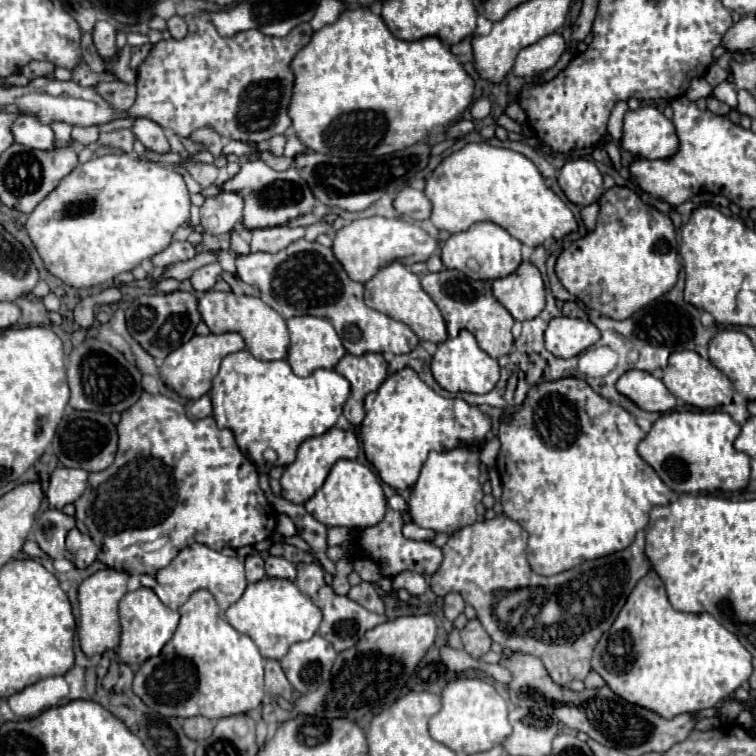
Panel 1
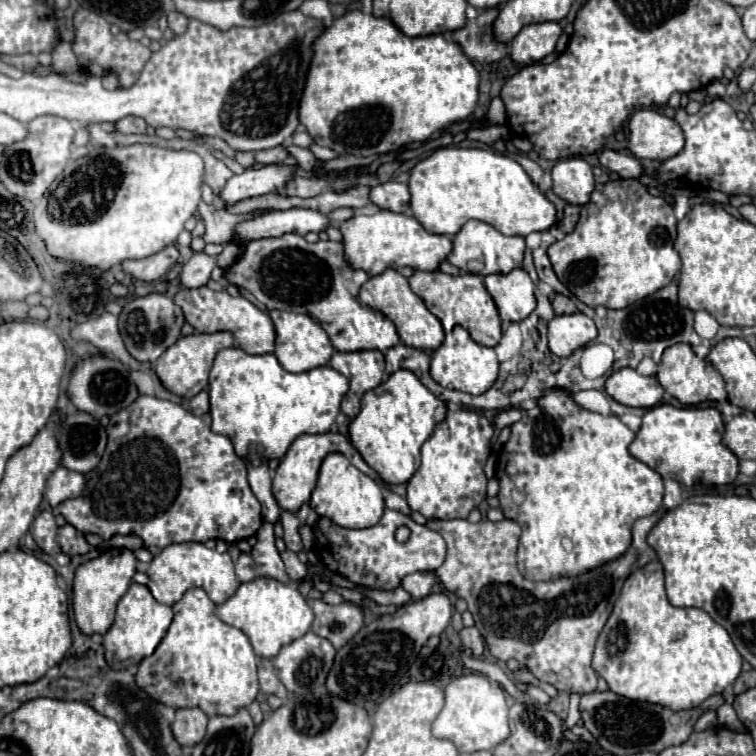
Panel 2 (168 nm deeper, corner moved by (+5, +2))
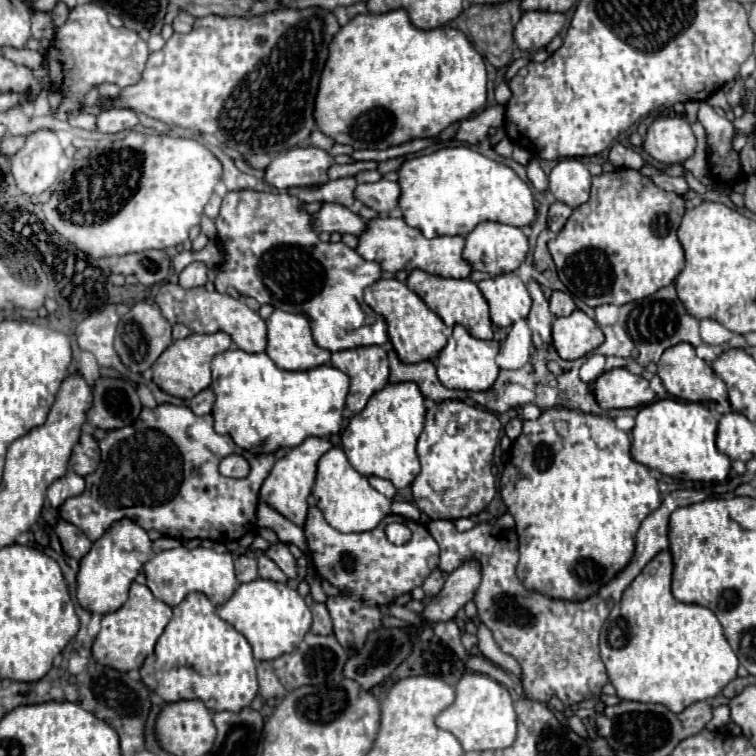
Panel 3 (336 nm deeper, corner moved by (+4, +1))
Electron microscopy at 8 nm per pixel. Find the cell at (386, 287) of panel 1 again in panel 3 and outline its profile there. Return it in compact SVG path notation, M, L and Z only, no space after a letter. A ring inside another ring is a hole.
M380 278L368 288L364 288L364 302L376 312L382 314L388 322L388 336L398 354L406 364L432 360L446 346L446 340L452 335L452 328L444 326L442 318L436 316L422 300L416 296L404 282L396 278Z

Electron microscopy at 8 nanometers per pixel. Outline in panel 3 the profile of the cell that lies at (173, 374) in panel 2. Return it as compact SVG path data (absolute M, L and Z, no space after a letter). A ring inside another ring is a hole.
M216 332L216 334L190 334L184 340L176 340L170 344L164 354L154 362L154 382L160 386L160 390L190 400L198 392L210 386L210 362L216 354L228 350L232 346L232 338L226 332Z

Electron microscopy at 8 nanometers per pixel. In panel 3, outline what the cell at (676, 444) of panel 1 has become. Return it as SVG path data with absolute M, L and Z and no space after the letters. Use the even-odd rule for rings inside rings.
M674 398L658 400L638 412L636 426L632 430L630 454L636 462L676 480L726 482L732 460L716 448L716 430L718 420L702 404L688 404Z

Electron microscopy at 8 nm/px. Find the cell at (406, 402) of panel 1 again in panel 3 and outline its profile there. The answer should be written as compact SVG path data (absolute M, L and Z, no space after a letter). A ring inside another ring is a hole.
M414 382L386 384L372 394L366 408L356 414L342 432L342 446L350 464L364 476L380 476L390 480L396 488L406 488L420 472L416 442L424 430L426 418L424 396Z

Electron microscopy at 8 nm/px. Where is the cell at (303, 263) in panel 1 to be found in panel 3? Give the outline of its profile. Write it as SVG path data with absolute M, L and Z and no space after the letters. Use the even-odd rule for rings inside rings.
M228 192L222 200L222 208L218 218L214 220L218 230L220 246L226 252L224 264L218 268L216 276L216 292L232 294L234 290L240 296L252 296L260 304L270 304L284 312L304 314L312 324L314 340L320 348L330 352L386 344L388 342L388 326L380 314L374 314L364 302L362 292L366 286L382 278L382 270L376 262L366 262L356 250L338 242L320 242L318 234L310 228L310 216L300 210L300 204L290 194L266 194L266 192Z

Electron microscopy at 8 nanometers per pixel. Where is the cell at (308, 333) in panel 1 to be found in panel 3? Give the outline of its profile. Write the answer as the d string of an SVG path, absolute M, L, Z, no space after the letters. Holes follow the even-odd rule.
M274 310L266 320L268 326L268 348L266 354L282 370L312 370L316 366L330 362L330 352L316 346L310 330L310 322L304 314L290 314L284 310Z

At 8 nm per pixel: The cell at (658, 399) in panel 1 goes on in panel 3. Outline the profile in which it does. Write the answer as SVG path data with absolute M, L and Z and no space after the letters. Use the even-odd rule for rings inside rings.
M626 368L604 372L592 384L592 390L602 408L640 408L656 398L650 382Z

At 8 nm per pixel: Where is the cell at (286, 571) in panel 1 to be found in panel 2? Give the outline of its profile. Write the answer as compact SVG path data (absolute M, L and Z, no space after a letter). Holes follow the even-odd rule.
M263 523L261 529L257 531L257 545L251 549L251 557L255 561L259 577L271 577L281 583L291 583L289 575L285 573L285 565L279 557L279 551L275 547L271 523Z

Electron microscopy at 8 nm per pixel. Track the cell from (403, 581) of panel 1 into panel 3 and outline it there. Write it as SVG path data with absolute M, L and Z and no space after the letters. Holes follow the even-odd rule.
M436 568L436 570L424 580L422 590L424 590L424 594L426 594L428 598L432 598L432 596L436 596L436 594L440 592L442 584L444 584L444 576L442 576L442 572Z

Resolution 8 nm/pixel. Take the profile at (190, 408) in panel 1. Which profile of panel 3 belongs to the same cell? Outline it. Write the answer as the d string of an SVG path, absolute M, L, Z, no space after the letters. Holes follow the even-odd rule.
M210 388L202 390L200 394L196 394L196 396L194 396L194 398L188 402L190 410L192 410L196 416L210 414L210 410L212 410L212 404L214 404L214 394L212 394L212 390L210 390Z

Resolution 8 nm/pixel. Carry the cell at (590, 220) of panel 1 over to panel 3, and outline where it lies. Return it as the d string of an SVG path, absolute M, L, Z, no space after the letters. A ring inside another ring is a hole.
M554 202L548 212L548 228L552 232L560 232L564 228L564 224L568 222L570 214L572 214L570 206L566 206L564 202Z

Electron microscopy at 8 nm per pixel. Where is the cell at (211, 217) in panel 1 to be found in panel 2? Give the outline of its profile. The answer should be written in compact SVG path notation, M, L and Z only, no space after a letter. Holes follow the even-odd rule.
M265 165L261 169L245 169L227 181L221 191L223 203L235 203L247 197L257 197L283 189L295 177L295 165Z

